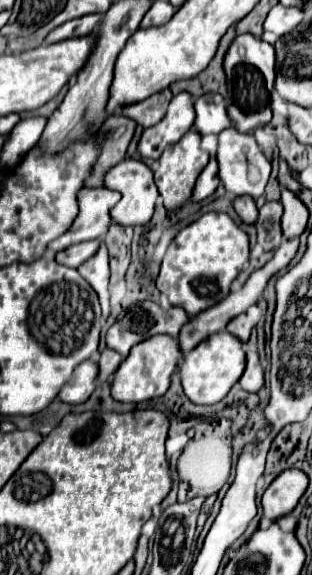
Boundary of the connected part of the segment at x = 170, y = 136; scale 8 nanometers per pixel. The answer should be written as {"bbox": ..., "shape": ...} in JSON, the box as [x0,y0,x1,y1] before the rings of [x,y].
{"bbox":[138,91,194,159],"shape":[[[182,91],[172,97],[166,117],[158,125],[144,129],[140,143],[138,143],[140,155],[158,159],[166,145],[180,141],[182,135],[192,129],[192,123],[194,123],[192,95]]]}

